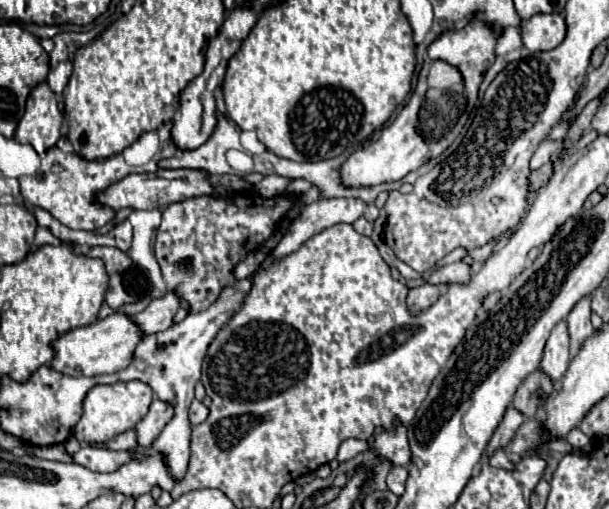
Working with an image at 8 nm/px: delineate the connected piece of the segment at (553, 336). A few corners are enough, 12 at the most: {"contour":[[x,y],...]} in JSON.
{"contour":[[566,321],[550,333],[540,367],[558,381],[570,361]]}

